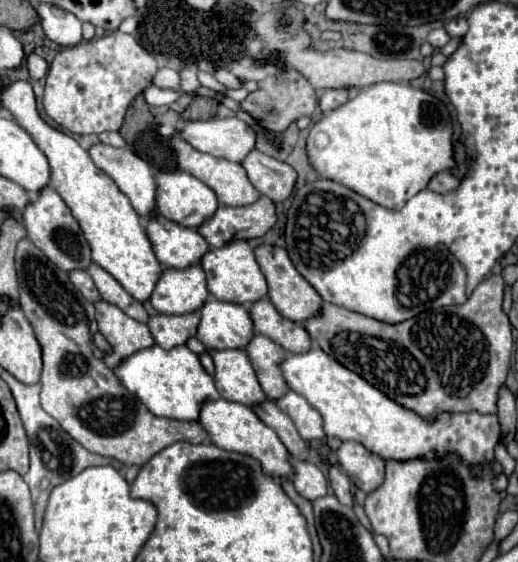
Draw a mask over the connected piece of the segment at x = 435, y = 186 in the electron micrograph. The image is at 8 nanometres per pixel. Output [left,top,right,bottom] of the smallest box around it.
[427,172,459,194]

